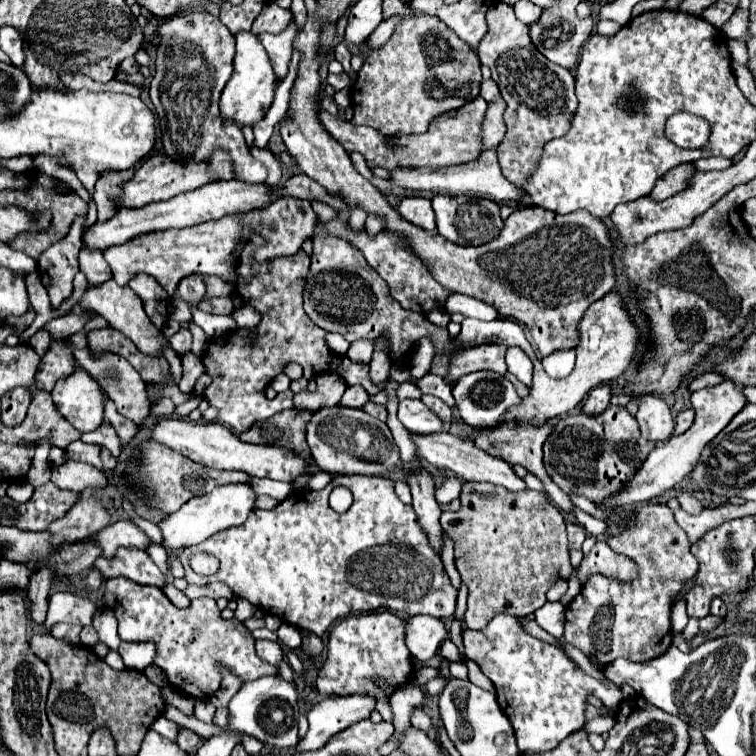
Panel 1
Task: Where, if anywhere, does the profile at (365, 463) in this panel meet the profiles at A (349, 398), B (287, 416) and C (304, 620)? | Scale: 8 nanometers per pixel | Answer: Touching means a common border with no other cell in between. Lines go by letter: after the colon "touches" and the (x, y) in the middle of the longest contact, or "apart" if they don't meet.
A: touches (349, 407)
B: touches (306, 439)
C: touches (361, 474)

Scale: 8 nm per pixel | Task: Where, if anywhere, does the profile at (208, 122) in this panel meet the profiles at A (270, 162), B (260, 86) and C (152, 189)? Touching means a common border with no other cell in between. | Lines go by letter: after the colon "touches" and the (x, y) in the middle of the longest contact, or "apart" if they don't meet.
A: touches (260, 162)
B: touches (224, 87)
C: touches (206, 159)

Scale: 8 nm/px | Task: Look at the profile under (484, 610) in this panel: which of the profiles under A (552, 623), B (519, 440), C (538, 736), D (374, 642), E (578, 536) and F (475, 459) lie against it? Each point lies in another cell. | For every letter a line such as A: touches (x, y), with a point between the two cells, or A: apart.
A: touches (540, 607)
B: touches (553, 503)
C: touches (492, 618)
D: apart
E: touches (567, 536)
F: touches (497, 484)

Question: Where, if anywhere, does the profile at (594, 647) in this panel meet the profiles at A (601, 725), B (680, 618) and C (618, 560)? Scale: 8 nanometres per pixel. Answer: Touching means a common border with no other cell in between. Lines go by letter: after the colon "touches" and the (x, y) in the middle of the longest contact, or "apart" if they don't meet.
A: apart
B: touches (670, 614)
C: touches (611, 576)

